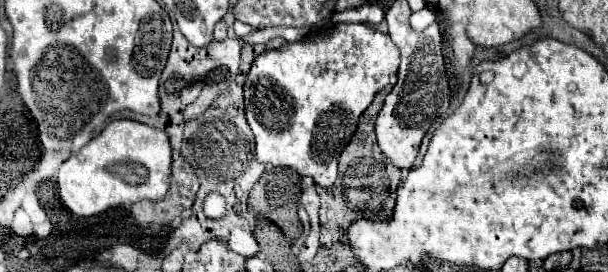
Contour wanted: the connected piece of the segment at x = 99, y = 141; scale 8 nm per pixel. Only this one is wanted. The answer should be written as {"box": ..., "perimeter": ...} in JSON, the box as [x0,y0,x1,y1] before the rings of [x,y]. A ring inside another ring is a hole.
{"box":[57,119,171,217],"perimeter":[[[133,119],[111,121],[61,165],[57,179],[63,205],[77,217],[99,215],[105,207],[131,207],[141,199],[159,201],[171,183],[169,137],[165,131]]]}

